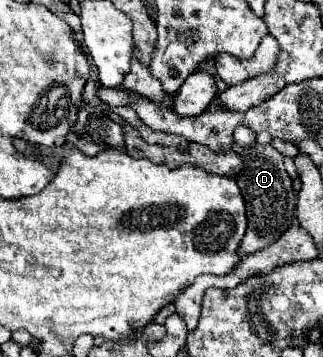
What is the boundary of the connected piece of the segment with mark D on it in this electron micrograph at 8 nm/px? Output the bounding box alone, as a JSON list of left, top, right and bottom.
[236,142,296,256]

